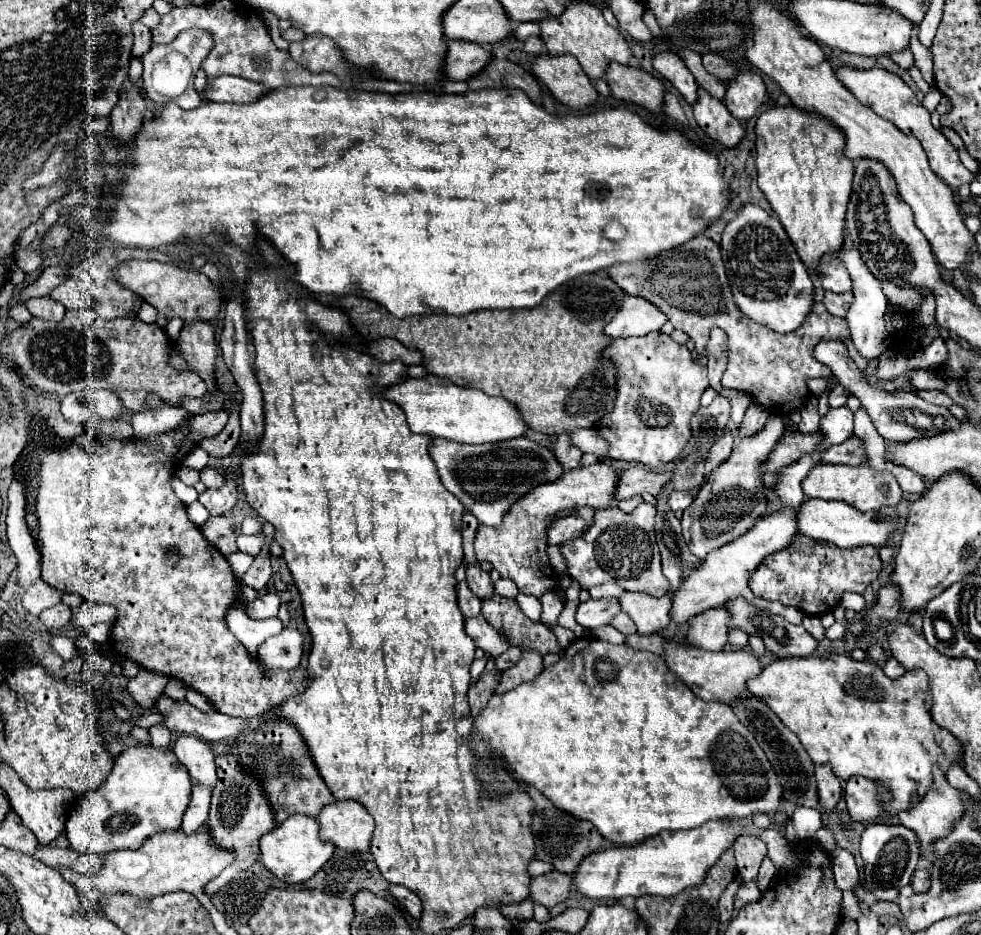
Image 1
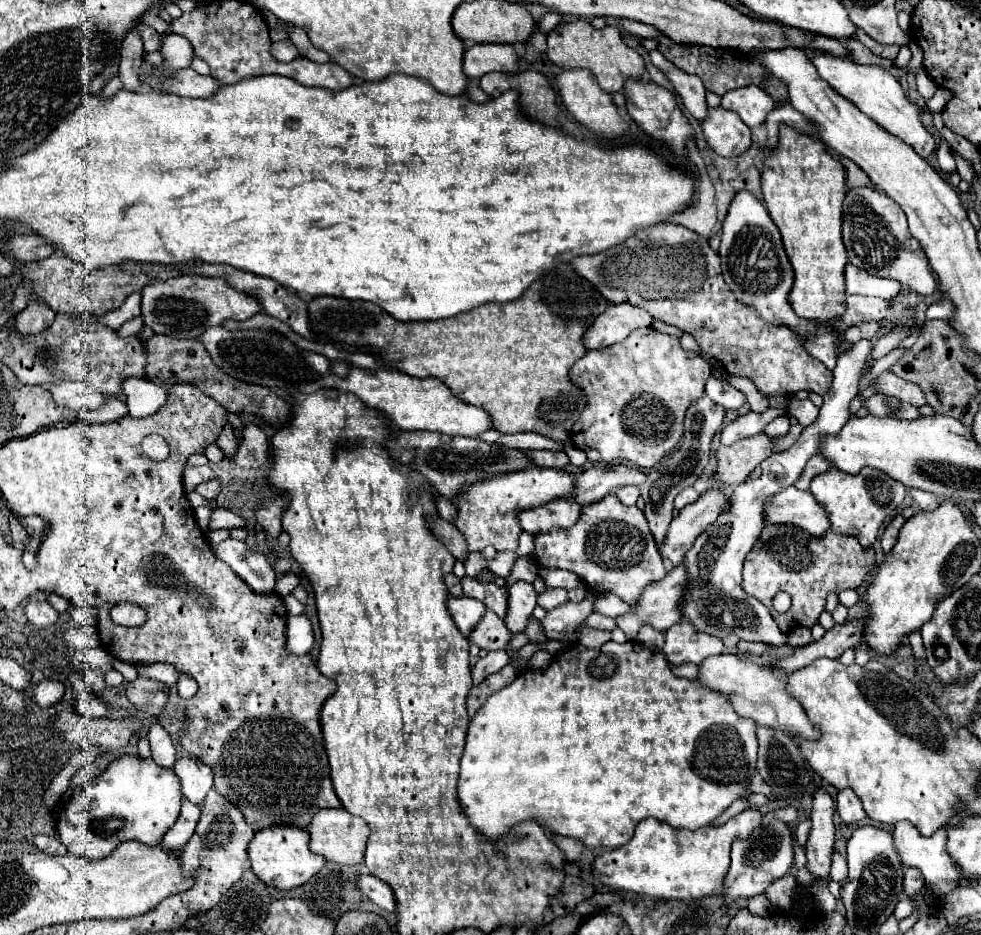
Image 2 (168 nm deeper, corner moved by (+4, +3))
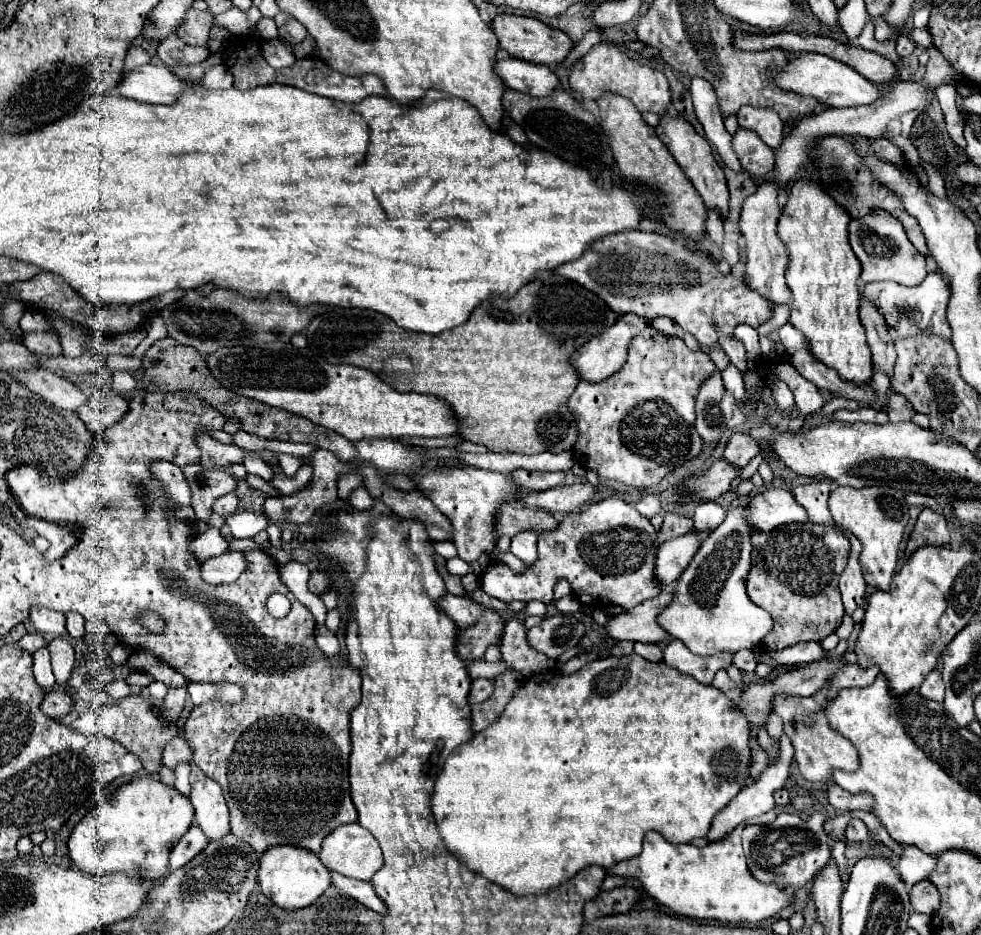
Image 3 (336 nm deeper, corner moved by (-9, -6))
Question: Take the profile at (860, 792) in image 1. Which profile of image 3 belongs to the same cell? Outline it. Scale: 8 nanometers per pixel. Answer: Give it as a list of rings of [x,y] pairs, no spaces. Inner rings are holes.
[[[852,819],[846,827],[846,839],[848,841],[866,841],[868,839],[868,829],[860,819]]]

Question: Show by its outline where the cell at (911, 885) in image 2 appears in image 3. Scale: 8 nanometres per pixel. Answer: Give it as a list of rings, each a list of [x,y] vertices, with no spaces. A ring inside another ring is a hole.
[[[924,879],[910,889],[910,903],[916,913],[934,915],[940,909],[940,893],[938,893],[936,885],[932,885],[928,879]]]

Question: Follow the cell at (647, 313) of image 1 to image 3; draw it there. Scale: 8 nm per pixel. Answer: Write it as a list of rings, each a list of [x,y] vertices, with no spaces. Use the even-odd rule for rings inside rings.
[[[622,315],[610,329],[606,329],[602,335],[596,335],[596,337],[592,337],[588,343],[584,343],[584,345],[580,345],[574,353],[572,353],[572,357],[570,357],[570,361],[572,361],[572,365],[574,365],[574,369],[576,369],[576,373],[578,373],[578,377],[580,377],[580,381],[602,381],[602,379],[606,379],[606,377],[610,377],[612,373],[616,373],[622,365],[624,365],[624,361],[626,361],[626,351],[628,351],[628,345],[630,345],[630,341],[632,341],[632,337],[636,335],[636,333],[640,333],[640,331],[644,331],[644,329],[648,329],[650,325],[642,319],[642,317],[638,317],[638,315]]]

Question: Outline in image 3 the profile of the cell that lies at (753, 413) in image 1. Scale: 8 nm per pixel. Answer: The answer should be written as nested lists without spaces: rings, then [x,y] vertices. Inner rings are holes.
[[[734,433],[724,449],[722,459],[734,467],[746,467],[752,457],[758,455],[758,443],[748,433]]]

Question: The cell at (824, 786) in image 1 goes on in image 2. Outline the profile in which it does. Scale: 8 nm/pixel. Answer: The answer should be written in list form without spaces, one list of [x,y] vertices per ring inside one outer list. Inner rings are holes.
[[[817,786],[813,794],[813,810],[811,810],[813,828],[805,844],[807,868],[815,878],[829,878],[831,852],[835,842],[833,812],[835,812],[835,804],[831,794],[823,786]]]

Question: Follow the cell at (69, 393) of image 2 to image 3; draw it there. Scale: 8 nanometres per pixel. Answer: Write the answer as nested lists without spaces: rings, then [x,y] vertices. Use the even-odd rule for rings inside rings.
[[[30,371],[30,373],[10,373],[10,375],[20,385],[28,387],[32,393],[38,393],[38,397],[46,399],[58,409],[68,409],[76,413],[78,407],[88,401],[88,397],[80,391],[80,387],[50,371]]]

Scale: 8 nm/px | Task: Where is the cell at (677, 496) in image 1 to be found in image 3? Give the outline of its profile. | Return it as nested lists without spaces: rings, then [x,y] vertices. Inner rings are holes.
[[[716,501],[700,503],[696,505],[696,513],[694,513],[694,531],[706,535],[714,531],[714,527],[718,527],[724,519],[726,519],[726,509],[722,505],[718,505]]]

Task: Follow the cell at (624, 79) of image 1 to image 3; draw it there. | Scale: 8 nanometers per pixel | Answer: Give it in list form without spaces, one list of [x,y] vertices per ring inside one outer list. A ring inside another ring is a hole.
[[[682,115],[678,119],[660,119],[660,125],[656,127],[656,133],[658,133],[660,141],[666,145],[666,149],[672,153],[672,157],[676,159],[676,163],[680,165],[680,169],[686,173],[686,177],[690,179],[690,183],[702,195],[706,207],[712,209],[712,211],[718,211],[720,217],[726,219],[726,213],[728,213],[728,187],[726,187],[726,177],[724,177],[722,167],[714,161],[710,143],[704,137],[700,137],[694,131],[694,127]]]

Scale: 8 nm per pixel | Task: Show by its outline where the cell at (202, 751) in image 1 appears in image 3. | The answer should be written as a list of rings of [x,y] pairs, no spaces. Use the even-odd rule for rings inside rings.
[[[200,779],[192,785],[190,801],[194,805],[194,825],[198,825],[210,841],[220,841],[230,833],[228,807],[222,789],[212,779]]]

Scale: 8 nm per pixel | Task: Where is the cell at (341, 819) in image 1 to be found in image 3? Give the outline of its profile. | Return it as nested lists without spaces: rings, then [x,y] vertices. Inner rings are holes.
[[[358,823],[340,825],[338,829],[334,829],[322,841],[322,851],[320,851],[318,857],[320,857],[320,861],[324,863],[326,869],[336,871],[336,873],[346,875],[346,877],[352,877],[352,879],[360,879],[360,881],[370,881],[374,877],[374,873],[378,869],[382,869],[382,865],[384,865],[378,841],[374,839],[374,835],[368,829],[364,829]]]

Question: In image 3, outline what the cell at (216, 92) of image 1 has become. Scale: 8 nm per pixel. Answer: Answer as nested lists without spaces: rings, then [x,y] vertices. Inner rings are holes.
[[[142,65],[130,71],[124,69],[116,87],[122,97],[140,103],[172,103],[182,89],[190,89],[190,85],[164,65]]]

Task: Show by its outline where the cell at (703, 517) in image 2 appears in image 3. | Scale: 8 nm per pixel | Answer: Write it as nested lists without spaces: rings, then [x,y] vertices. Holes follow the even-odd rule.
[[[696,531],[670,539],[670,541],[664,541],[658,547],[656,567],[654,567],[654,577],[656,577],[658,585],[666,587],[672,581],[676,581],[684,573],[684,569],[688,567],[692,557],[696,555],[698,547],[700,547],[700,535]]]

